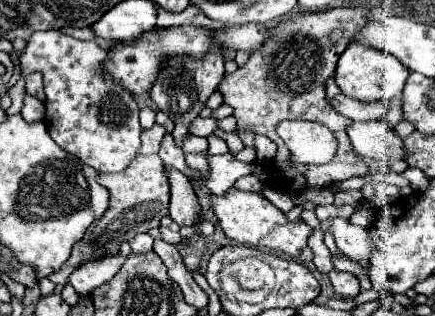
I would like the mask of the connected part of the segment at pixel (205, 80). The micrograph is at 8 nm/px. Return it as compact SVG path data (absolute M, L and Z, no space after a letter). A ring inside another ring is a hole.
M213 49L207 57L203 59L191 59L191 57L175 57L167 61L167 67L163 69L159 81L151 89L151 99L155 105L169 115L169 119L175 123L173 129L173 139L177 147L183 147L185 137L189 137L189 127L191 123L199 117L199 113L207 107L209 95L217 89L221 79L225 77L225 61L223 53L219 49Z

